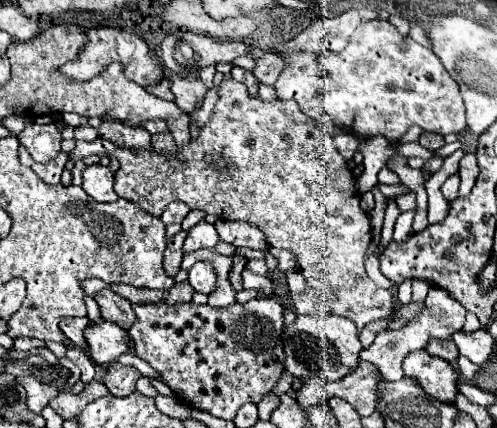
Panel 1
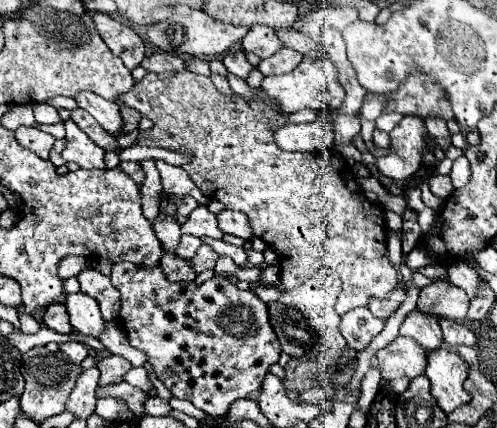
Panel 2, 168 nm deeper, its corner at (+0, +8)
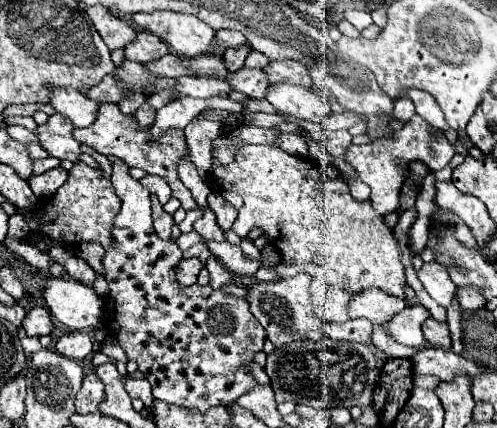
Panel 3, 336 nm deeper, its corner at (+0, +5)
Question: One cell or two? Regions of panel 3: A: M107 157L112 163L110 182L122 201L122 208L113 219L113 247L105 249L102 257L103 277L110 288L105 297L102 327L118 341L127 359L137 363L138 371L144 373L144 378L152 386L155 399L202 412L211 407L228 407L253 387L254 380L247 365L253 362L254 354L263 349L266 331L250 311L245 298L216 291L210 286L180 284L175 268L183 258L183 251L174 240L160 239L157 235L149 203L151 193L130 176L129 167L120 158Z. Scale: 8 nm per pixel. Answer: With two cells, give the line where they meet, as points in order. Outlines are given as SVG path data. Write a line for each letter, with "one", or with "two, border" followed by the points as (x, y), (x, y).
A: one

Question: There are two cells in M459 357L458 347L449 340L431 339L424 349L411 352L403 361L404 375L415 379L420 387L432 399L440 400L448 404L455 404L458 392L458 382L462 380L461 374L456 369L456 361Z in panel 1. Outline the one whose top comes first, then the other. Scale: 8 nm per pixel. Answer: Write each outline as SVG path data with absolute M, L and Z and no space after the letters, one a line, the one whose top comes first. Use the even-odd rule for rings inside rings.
M431 339L423 350L429 352L430 356L436 356L437 358L443 358L444 360L450 361L456 364L459 357L458 347L449 340L437 340Z
M426 350L411 352L403 361L404 375L415 379L432 399L455 404L461 374L455 364L430 356Z

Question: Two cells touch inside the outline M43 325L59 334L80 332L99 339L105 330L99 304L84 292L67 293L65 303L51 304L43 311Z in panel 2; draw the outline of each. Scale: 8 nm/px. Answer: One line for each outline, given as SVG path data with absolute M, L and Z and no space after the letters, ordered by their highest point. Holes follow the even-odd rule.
M84 292L67 293L65 306L70 315L70 324L75 332L99 339L105 330L106 321L102 317L99 304Z
M65 303L51 304L43 311L43 325L59 334L72 334L75 332L70 324L70 315Z

